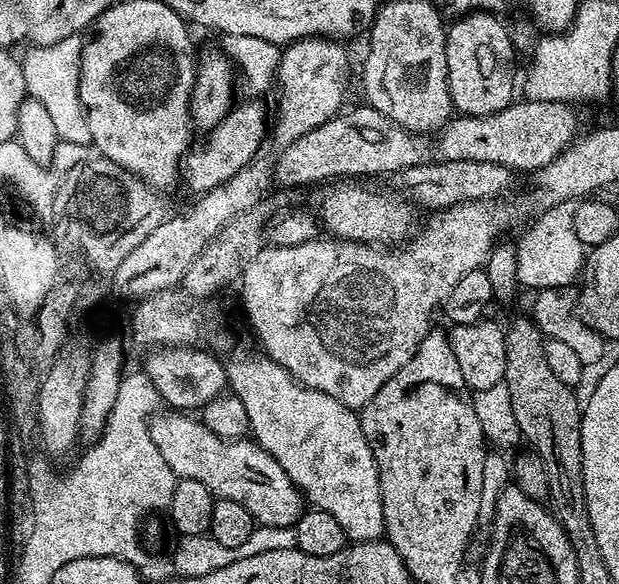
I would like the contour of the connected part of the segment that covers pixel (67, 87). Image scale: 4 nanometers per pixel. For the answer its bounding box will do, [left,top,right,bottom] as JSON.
[21,34,92,147]

